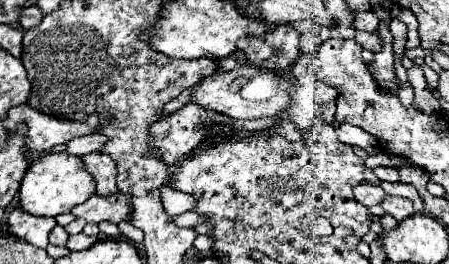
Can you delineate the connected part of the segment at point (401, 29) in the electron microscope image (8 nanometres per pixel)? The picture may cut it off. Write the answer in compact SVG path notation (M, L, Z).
M397 17L391 19L389 27L391 27L391 33L393 33L393 37L395 37L395 43L393 43L395 55L401 59L403 53L405 53L405 43L407 43L407 27L405 27L405 23L399 21Z

